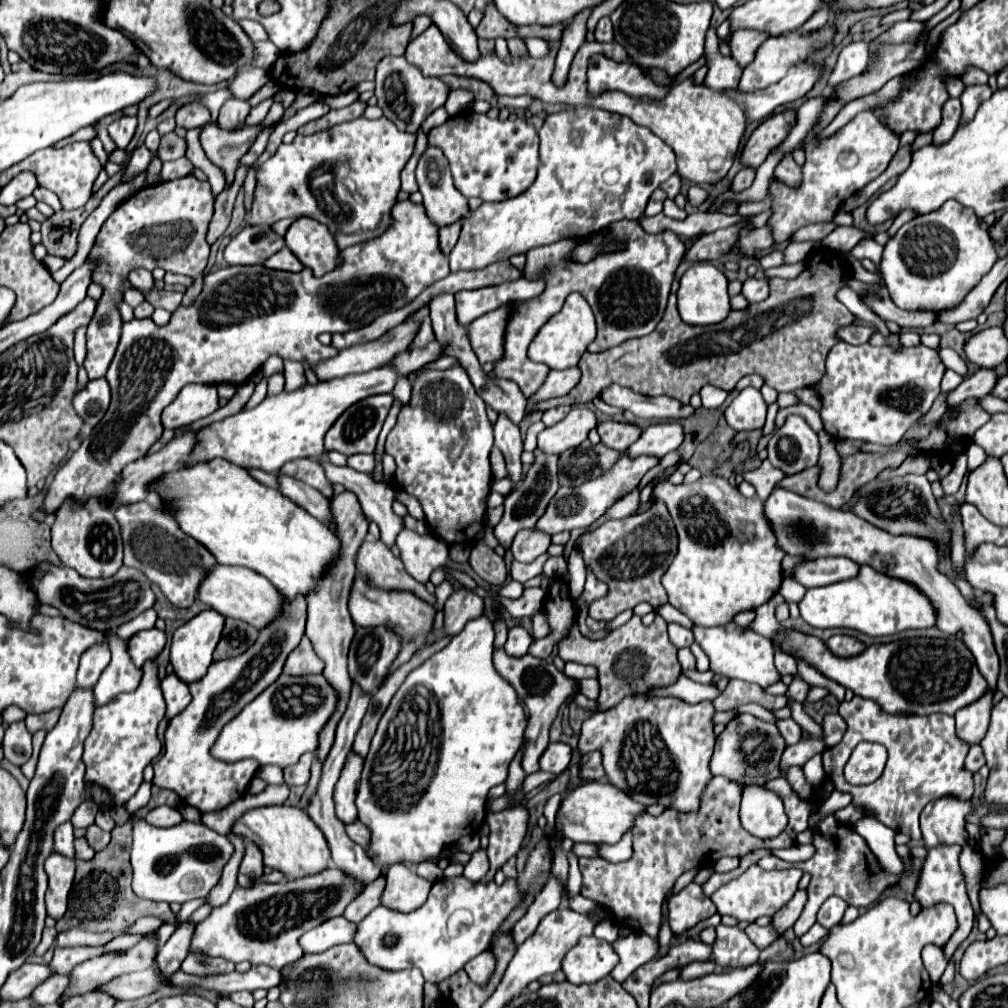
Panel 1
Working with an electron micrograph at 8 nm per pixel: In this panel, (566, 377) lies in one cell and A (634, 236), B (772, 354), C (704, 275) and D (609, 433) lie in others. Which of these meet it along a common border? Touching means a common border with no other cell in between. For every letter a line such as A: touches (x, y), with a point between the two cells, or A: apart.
A: touches (540, 385)
B: touches (562, 395)
C: apart
D: apart

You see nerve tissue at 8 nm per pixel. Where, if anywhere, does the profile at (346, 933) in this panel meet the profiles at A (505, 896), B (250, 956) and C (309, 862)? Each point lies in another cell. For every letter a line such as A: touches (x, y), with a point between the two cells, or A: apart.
A: touches (356, 932)
B: touches (311, 929)
C: apart

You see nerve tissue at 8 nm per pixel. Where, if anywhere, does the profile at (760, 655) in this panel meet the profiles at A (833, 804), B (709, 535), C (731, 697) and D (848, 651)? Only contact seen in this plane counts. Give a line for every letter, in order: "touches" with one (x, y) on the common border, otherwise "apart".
A: apart
B: touches (712, 626)
C: touches (748, 682)
D: apart

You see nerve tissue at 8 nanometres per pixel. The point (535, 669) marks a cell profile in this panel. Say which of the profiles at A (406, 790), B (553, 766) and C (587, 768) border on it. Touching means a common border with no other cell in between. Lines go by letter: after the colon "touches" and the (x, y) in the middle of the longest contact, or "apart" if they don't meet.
A: touches (508, 682)
B: touches (540, 755)
C: apart

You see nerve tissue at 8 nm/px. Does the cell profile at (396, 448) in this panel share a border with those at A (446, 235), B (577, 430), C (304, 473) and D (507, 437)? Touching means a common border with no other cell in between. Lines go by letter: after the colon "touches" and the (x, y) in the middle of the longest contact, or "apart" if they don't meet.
A: apart
B: apart
C: apart
D: touches (492, 436)

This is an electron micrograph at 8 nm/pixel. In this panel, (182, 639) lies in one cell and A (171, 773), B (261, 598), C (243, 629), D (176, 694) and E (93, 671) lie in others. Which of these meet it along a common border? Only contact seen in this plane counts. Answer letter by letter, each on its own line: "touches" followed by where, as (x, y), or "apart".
A: touches (202, 676)
B: touches (217, 611)
C: touches (220, 638)
D: touches (181, 678)
E: apart

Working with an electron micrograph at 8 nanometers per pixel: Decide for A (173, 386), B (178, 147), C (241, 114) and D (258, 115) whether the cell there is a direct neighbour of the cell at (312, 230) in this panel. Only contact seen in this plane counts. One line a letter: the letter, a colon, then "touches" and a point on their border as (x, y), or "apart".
A: touches (324, 273)
B: apart
C: apart
D: apart

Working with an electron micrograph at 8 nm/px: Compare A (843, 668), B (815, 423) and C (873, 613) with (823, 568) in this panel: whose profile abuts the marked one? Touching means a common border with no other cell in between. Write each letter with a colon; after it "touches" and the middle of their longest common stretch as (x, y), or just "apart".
A: apart
B: apart
C: touches (836, 581)

